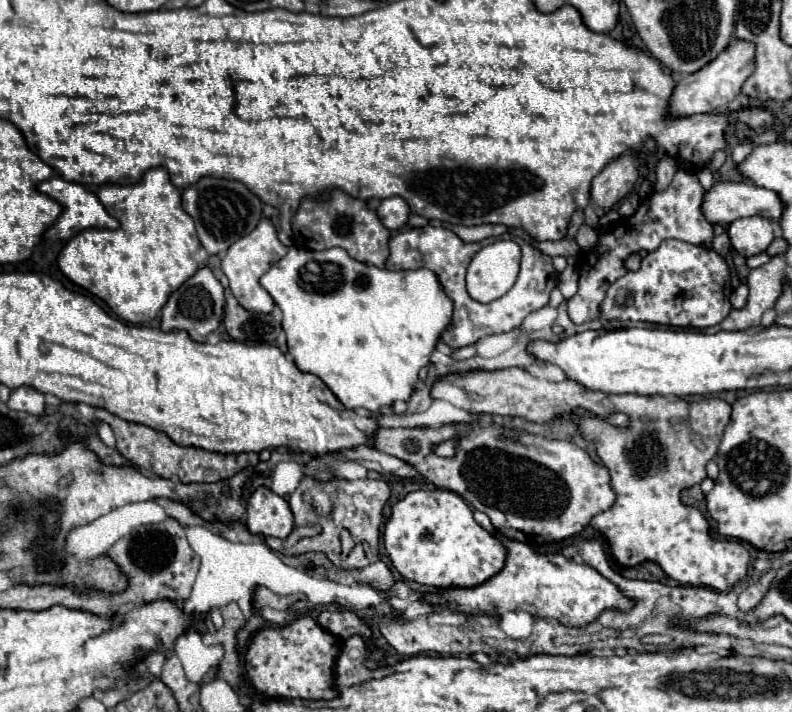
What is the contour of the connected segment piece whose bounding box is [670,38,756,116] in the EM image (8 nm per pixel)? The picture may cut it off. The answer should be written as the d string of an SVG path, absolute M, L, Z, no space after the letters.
M734 38L710 64L700 68L694 74L682 74L676 78L676 88L670 100L672 116L692 116L700 112L718 112L730 104L736 94L742 90L746 78L754 72L754 44L742 38Z

